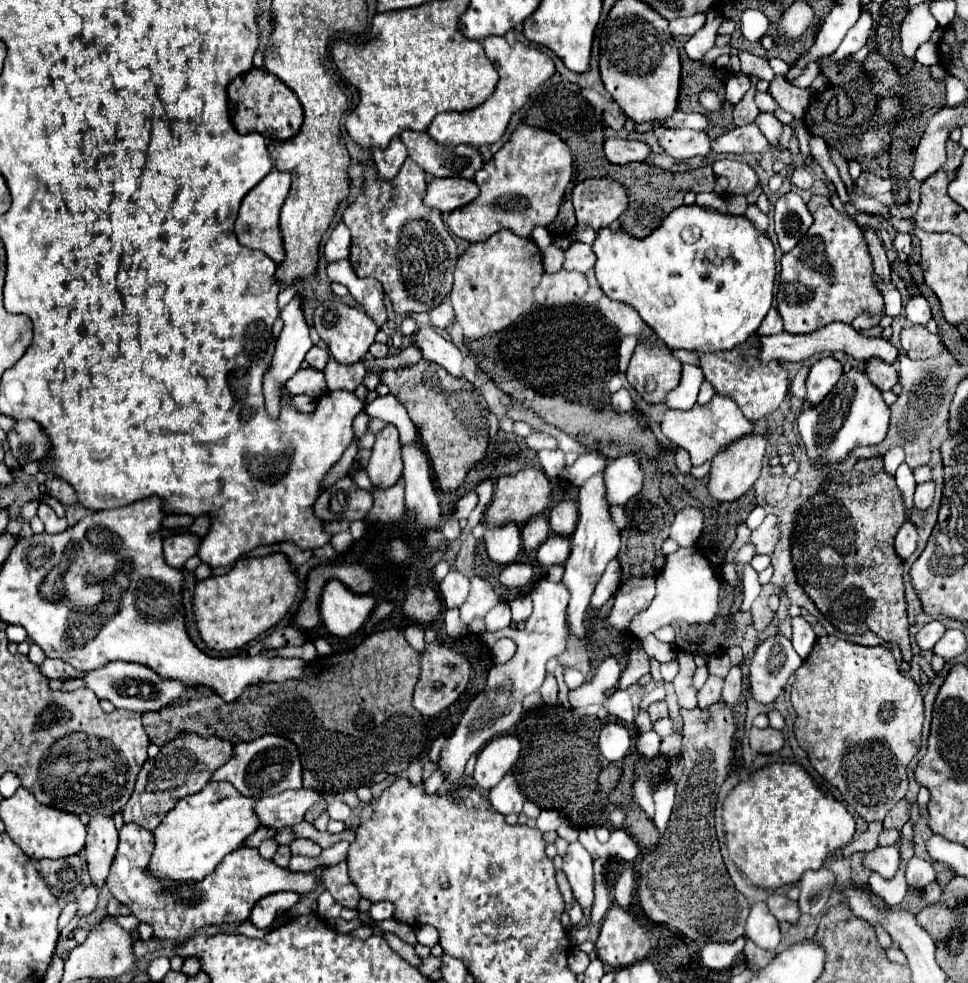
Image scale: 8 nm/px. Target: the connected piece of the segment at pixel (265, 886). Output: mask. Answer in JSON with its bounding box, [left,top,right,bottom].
[106,823,318,943]

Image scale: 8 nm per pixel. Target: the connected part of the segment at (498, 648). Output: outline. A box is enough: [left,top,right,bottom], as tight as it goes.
[492,639,516,663]

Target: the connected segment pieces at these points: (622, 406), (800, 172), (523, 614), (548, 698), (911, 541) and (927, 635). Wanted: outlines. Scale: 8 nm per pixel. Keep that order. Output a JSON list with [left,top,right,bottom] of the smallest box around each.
[[612,389,634,411],[792,165,812,189],[510,593,532,621],[540,673,558,705],[894,521,916,559],[916,621,946,649]]

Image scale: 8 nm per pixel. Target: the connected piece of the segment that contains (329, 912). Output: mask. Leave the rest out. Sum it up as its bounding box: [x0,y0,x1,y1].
[318,891,358,921]

